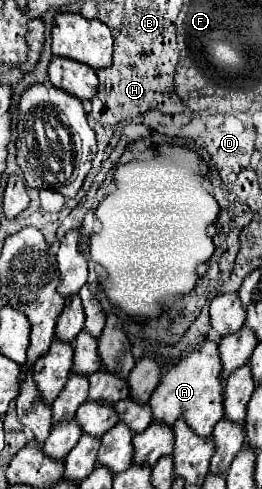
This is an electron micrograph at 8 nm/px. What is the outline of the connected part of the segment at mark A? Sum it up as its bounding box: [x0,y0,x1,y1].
[150,340,222,438]

